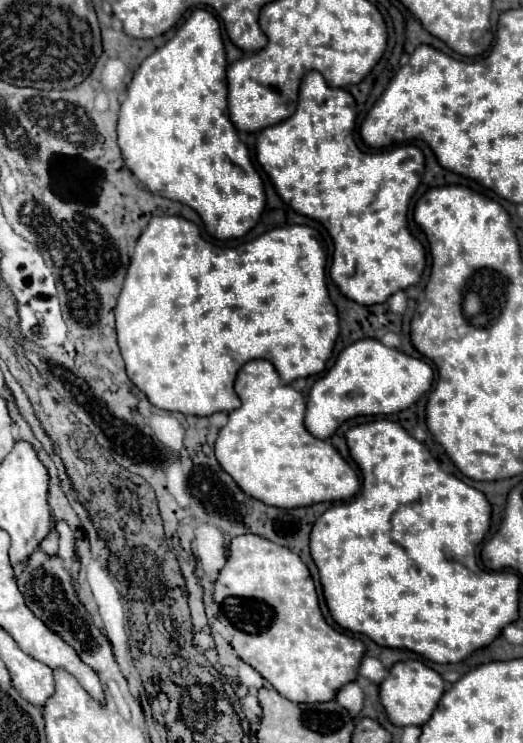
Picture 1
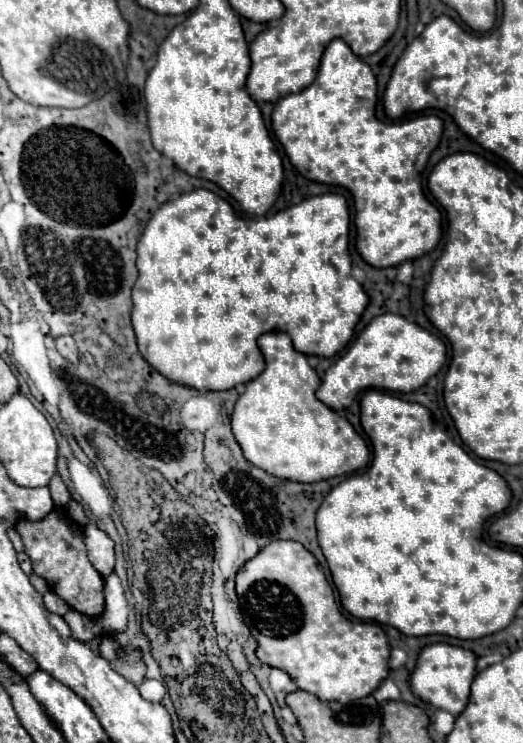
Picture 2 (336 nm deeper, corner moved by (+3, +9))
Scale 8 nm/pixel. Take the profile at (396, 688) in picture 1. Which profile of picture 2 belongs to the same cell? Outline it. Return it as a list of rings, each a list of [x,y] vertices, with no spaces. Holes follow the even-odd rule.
[[[446,643],[428,645],[418,655],[414,673],[410,675],[410,689],[424,703],[430,703],[452,715],[460,715],[470,697],[470,683],[476,675],[474,667],[476,667],[476,657],[472,651],[466,651],[454,645],[446,645]]]

